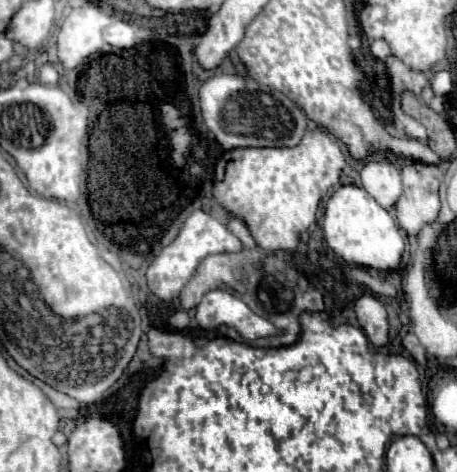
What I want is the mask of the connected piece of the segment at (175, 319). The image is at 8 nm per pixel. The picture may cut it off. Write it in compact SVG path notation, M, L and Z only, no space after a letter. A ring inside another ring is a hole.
M175 311L171 317L169 317L169 325L173 327L173 329L185 329L187 325L189 325L189 315L187 315L187 311Z

